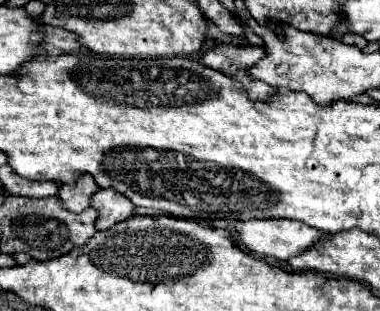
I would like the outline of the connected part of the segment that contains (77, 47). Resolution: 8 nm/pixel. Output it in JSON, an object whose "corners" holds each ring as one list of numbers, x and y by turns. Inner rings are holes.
{"corners":[[43,27,43,31,47,31,47,41,41,45,45,49,47,55,63,55,63,53,77,53,83,49,83,45,79,43,79,37,69,31,63,29,55,29,55,27]]}

